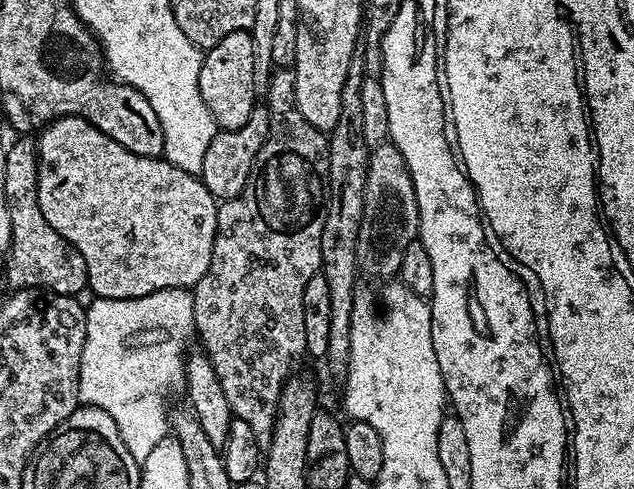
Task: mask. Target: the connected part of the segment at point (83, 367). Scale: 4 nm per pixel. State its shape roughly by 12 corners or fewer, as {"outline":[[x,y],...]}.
{"outline":[[193,293],[85,308],[81,404],[141,465],[171,432]]}

